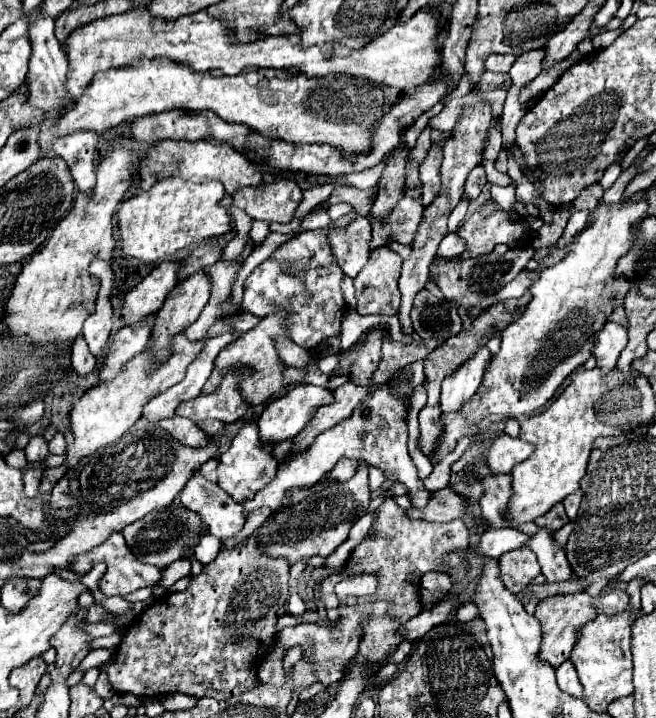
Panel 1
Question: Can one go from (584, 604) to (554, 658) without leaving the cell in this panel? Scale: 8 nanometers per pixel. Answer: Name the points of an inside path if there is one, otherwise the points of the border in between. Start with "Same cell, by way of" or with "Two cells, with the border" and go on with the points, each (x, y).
Same cell, by way of (577, 616), (558, 627), (551, 656)

